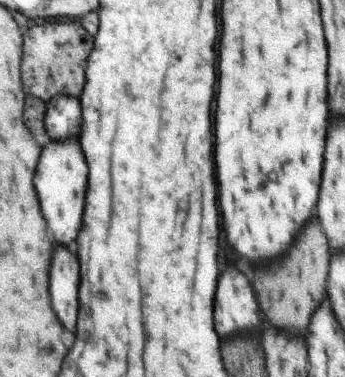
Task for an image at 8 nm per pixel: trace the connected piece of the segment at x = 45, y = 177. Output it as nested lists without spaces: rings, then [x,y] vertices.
[[[76,138],[66,142],[48,142],[42,150],[42,162],[38,166],[38,174],[34,184],[38,186],[38,196],[42,198],[42,210],[46,210],[46,220],[50,222],[50,230],[54,230],[54,238],[60,244],[70,246],[82,228],[82,216],[86,206],[88,192],[88,162],[84,150]]]

